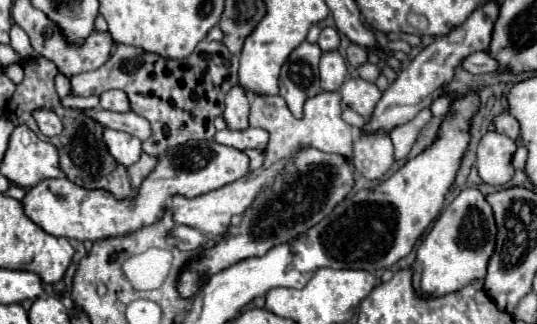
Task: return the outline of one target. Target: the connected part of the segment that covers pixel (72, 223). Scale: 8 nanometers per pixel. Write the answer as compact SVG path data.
M192 141L184 147L176 147L176 151L168 151L168 155L160 155L156 169L142 183L140 191L132 199L118 201L108 191L88 191L84 187L76 187L66 177L44 179L38 185L30 187L24 195L22 209L38 227L46 233L66 239L78 241L98 241L104 237L116 237L130 231L136 231L144 225L152 225L162 217L162 209L166 207L168 197L184 195L196 197L214 189L220 189L232 181L242 179L248 173L250 159L244 151L218 145L216 141Z

